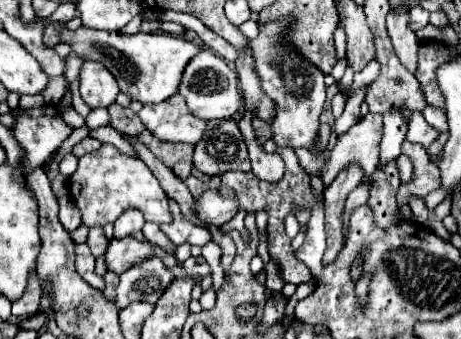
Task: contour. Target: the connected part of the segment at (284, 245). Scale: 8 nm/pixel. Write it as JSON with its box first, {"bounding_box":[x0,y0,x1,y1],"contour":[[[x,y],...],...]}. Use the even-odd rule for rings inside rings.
{"bounding_box":[220,147,316,283],"contour":[[[278,147],[276,153],[284,159],[286,163],[286,173],[282,177],[282,181],[278,183],[266,183],[262,179],[258,179],[254,173],[242,173],[242,171],[228,171],[224,173],[220,179],[222,185],[234,189],[234,193],[238,195],[240,201],[240,209],[248,211],[248,213],[258,213],[258,211],[266,211],[268,213],[268,239],[270,239],[270,257],[280,265],[280,275],[286,283],[306,283],[312,279],[310,269],[298,261],[294,257],[294,249],[290,245],[290,239],[284,233],[284,217],[290,213],[296,213],[298,209],[312,209],[316,205],[316,197],[310,189],[310,175],[300,167],[300,161],[294,153],[294,149],[290,147]]]}

